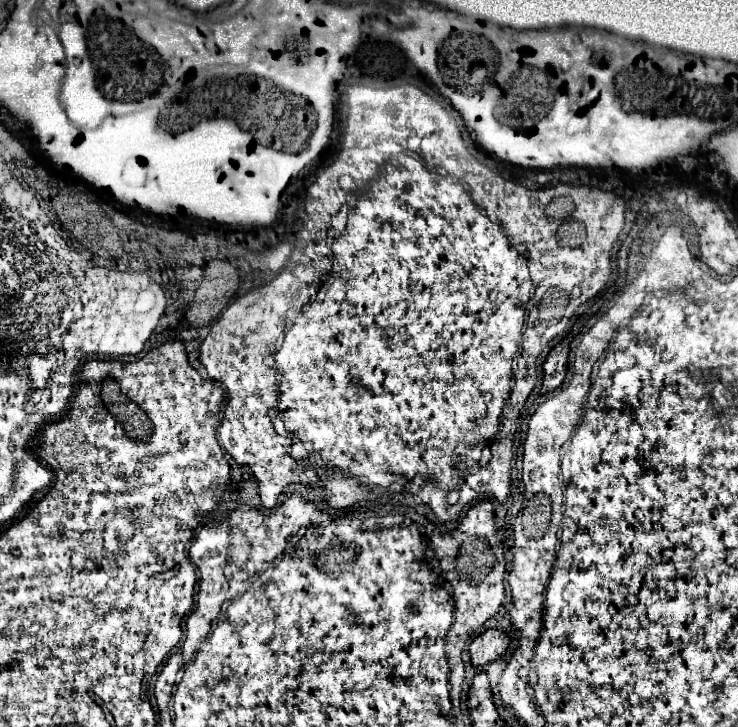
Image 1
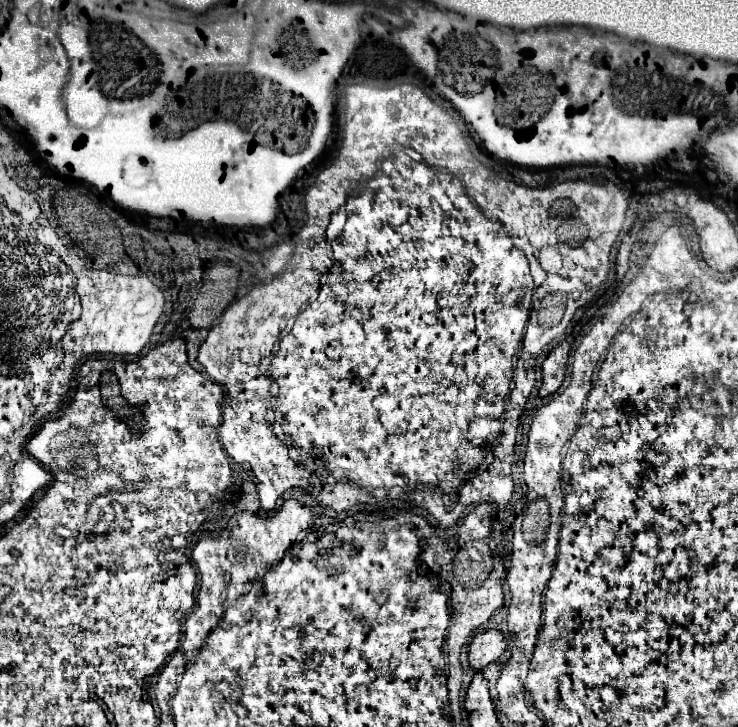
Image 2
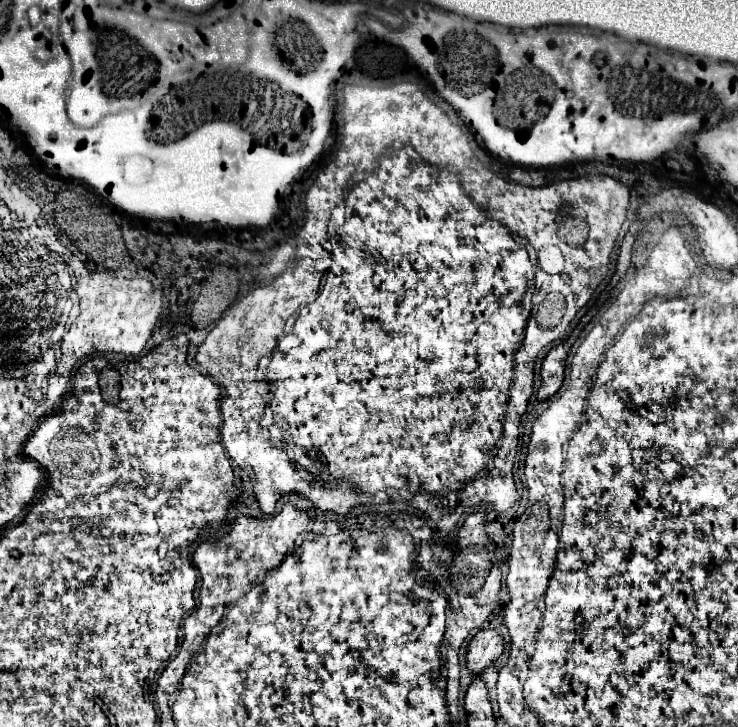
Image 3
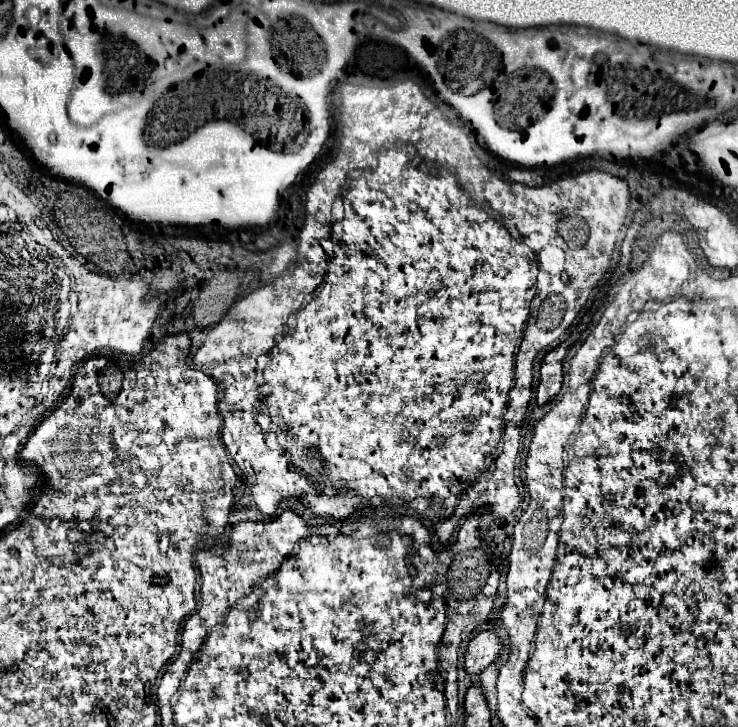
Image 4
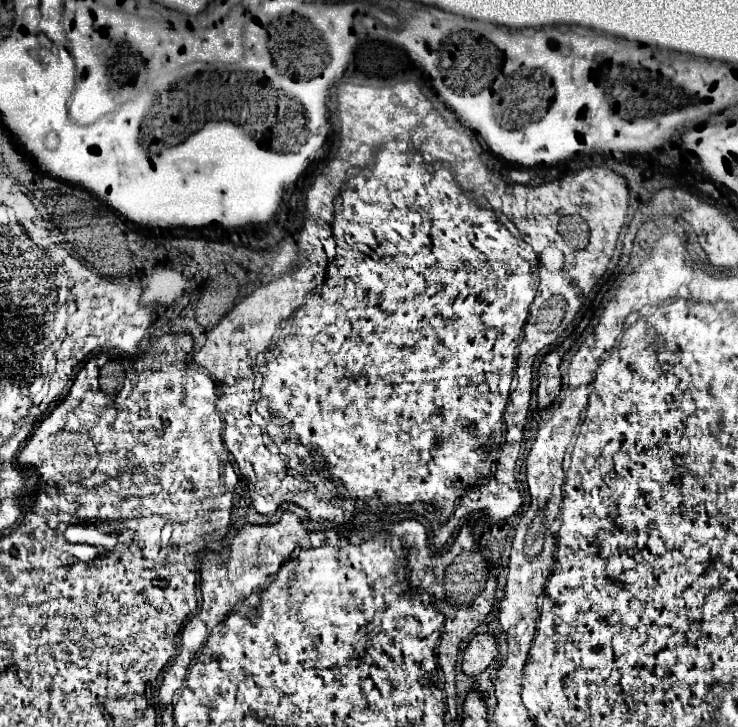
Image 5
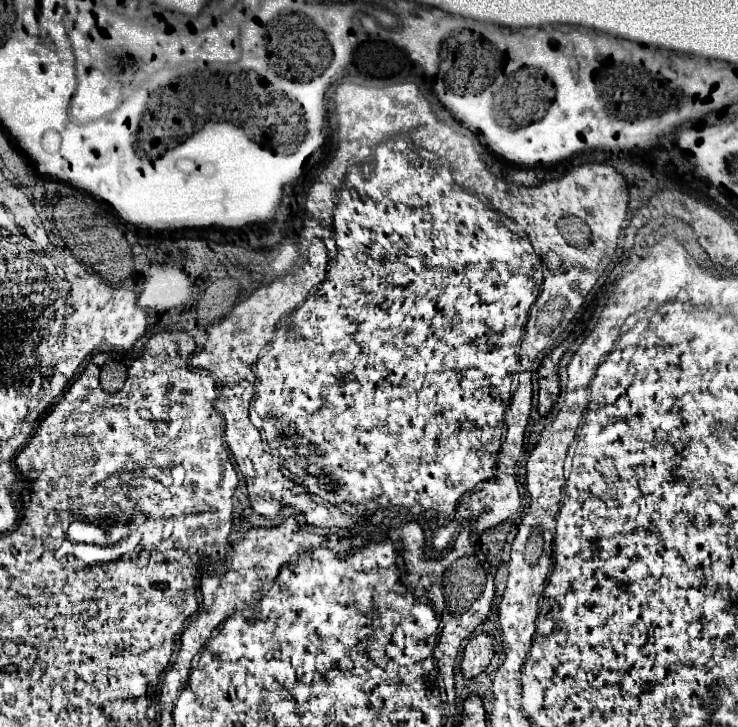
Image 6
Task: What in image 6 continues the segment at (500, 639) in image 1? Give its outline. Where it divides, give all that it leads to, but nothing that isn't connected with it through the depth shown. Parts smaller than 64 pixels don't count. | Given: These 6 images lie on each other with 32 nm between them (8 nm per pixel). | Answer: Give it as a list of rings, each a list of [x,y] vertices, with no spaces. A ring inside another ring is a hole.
[[[478,634],[474,636],[462,654],[462,674],[466,678],[474,678],[480,672],[486,670],[486,666],[490,664],[492,656],[496,654],[494,650],[494,640],[488,634]]]

